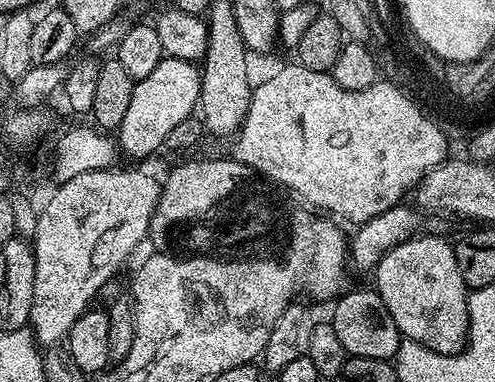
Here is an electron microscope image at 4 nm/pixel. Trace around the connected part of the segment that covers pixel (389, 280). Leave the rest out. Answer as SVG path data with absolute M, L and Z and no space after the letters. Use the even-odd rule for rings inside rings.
M426 233L401 241L379 258L373 278L375 278L374 290L378 291L381 301L385 301L385 309L389 309L389 317L393 317L399 334L404 340L420 343L437 353L446 355L456 355L466 347L469 329L469 313L467 312L469 288L461 277L461 269L457 269L455 249L450 242L447 244L441 236L426 235Z

